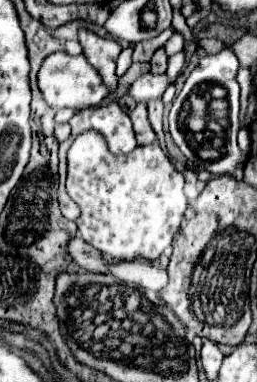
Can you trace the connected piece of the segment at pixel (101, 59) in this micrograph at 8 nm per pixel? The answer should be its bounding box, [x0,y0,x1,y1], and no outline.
[78,29,122,91]

